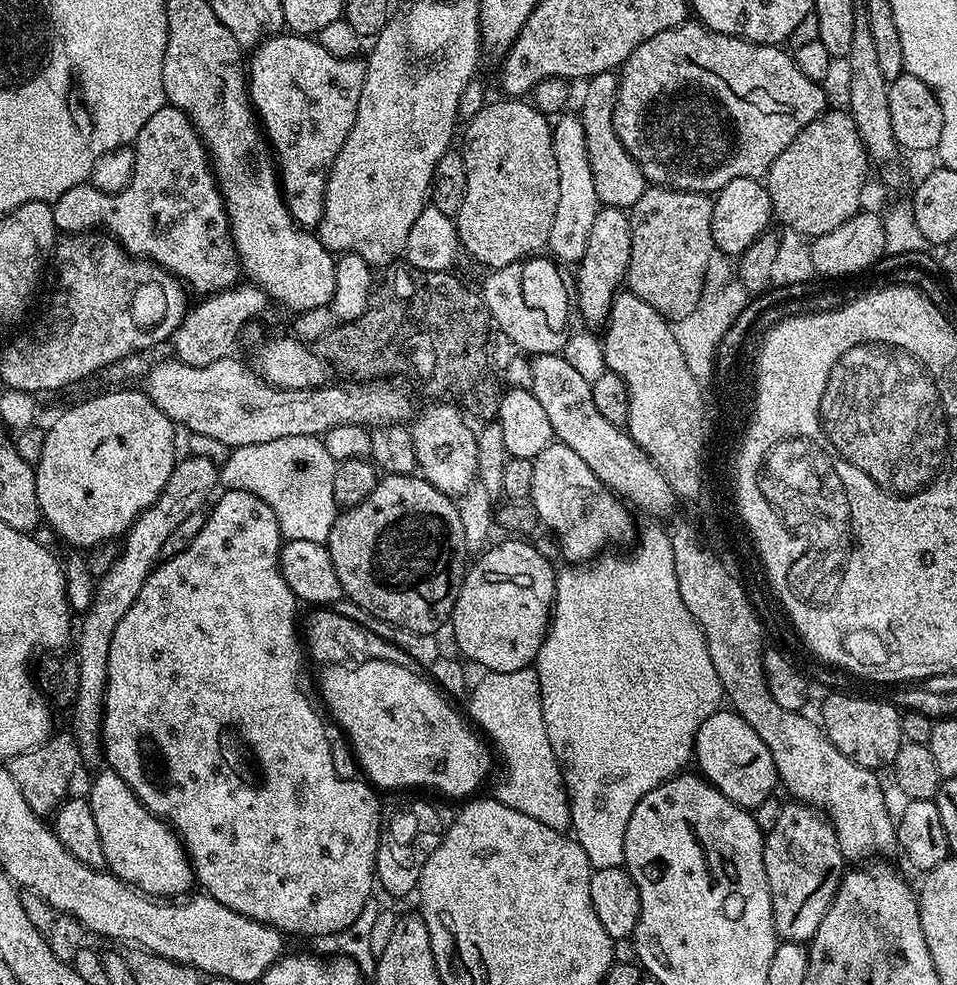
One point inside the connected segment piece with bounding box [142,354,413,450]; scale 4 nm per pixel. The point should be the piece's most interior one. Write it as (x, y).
(225, 401)

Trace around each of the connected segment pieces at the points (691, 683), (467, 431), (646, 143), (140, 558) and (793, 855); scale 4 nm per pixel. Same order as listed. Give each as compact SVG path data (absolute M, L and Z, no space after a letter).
M648 528L640 536L641 544L623 560L620 556L601 555L591 562L580 562L575 566L564 566L556 573L556 599L552 606L552 614L548 625L548 633L536 655L534 667L540 683L540 701L542 702L542 718L546 722L546 734L550 738L550 746L560 763L560 773L564 775L564 784L568 788L568 800L572 804L572 827L575 840L586 850L586 858L592 863L593 869L619 868L624 862L624 843L626 842L626 826L630 826L630 814L634 814L634 806L650 794L659 784L664 784L674 776L681 775L687 764L694 760L696 735L706 722L721 707L720 700L725 699L724 687L720 684L718 674L714 670L714 662L710 658L710 650L704 641L704 630L696 623L696 619L688 612L682 602L682 594L678 590L678 578L674 570L674 554L672 553L672 537L660 528Z
M451 402L432 403L436 404L430 405L420 417L417 415L410 424L410 431L414 438L416 466L419 475L429 480L435 488L442 490L447 496L462 498L478 480L476 432L467 424L469 421L465 413L457 405Z
M699 22L662 30L635 48L618 72L612 121L622 146L636 160L645 181L683 192L715 194L734 178L763 177L778 154L829 107L825 85L806 78L784 50L774 44L755 44L742 36L712 32Z
M188 456L177 461L167 479L162 494L136 519L122 540L119 558L110 570L97 579L95 596L88 612L83 615L82 626L76 639L78 682L74 689L74 726L72 733L80 749L81 761L100 760L102 756L103 708L108 685L110 644L118 622L122 620L135 598L141 592L149 573L159 563L163 543L190 516L199 511L212 490L219 485L217 465L202 456Z
M785 803L774 830L765 835L764 865L770 882L777 937L793 944L811 941L826 910L830 910L832 899L840 888L840 878L846 871L832 821L811 804Z

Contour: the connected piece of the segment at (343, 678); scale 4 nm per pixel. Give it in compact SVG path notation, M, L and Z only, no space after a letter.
M365 660L356 665L327 665L323 670L320 690L324 702L333 718L348 734L356 756L364 767L363 775L377 789L433 788L444 796L468 798L475 793L472 791L487 778L488 771L492 768L493 756L489 745L477 735L473 725L448 704L450 702L445 695L438 691L427 677L416 675L413 671L403 669L402 666L381 660Z

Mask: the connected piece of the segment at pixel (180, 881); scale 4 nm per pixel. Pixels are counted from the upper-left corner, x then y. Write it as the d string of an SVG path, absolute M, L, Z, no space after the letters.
M103 771L97 774L86 799L94 810L107 871L153 898L183 897L194 884L194 873L180 837L133 794L131 786L117 772Z

